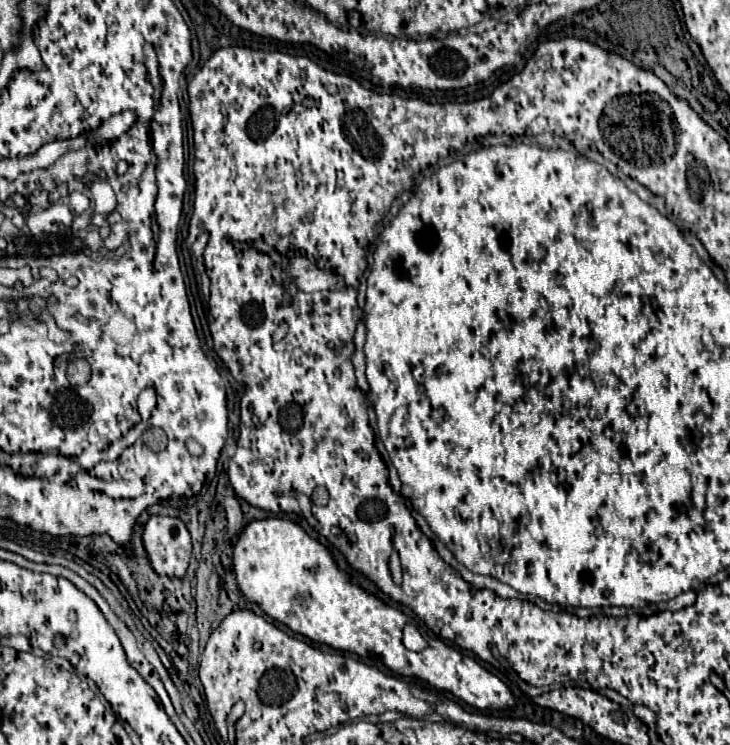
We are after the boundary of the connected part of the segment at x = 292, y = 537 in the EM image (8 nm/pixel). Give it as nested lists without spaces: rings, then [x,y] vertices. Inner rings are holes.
[[[265,518],[245,526],[235,544],[233,568],[239,590],[251,602],[259,604],[267,616],[311,642],[359,656],[375,654],[395,674],[425,680],[479,710],[515,708],[515,698],[505,682],[487,672],[475,658],[453,650],[445,642],[435,640],[435,644],[423,652],[409,652],[401,642],[401,634],[405,624],[413,620],[351,584],[347,574],[337,568],[329,550],[291,520]]]

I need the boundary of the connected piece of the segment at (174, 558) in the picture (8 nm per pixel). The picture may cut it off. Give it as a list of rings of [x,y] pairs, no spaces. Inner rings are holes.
[[[151,516],[143,530],[143,544],[157,574],[185,576],[191,560],[191,536],[179,518]]]

